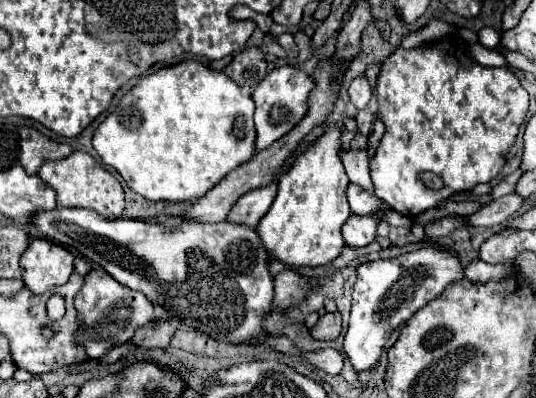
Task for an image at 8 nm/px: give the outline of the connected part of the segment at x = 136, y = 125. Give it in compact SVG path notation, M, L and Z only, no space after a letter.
M181 61L145 75L121 97L115 111L95 129L93 147L105 165L113 167L127 185L145 199L187 201L205 195L229 171L237 169L253 155L253 99L241 93L241 87L225 73L213 71L199 61Z

